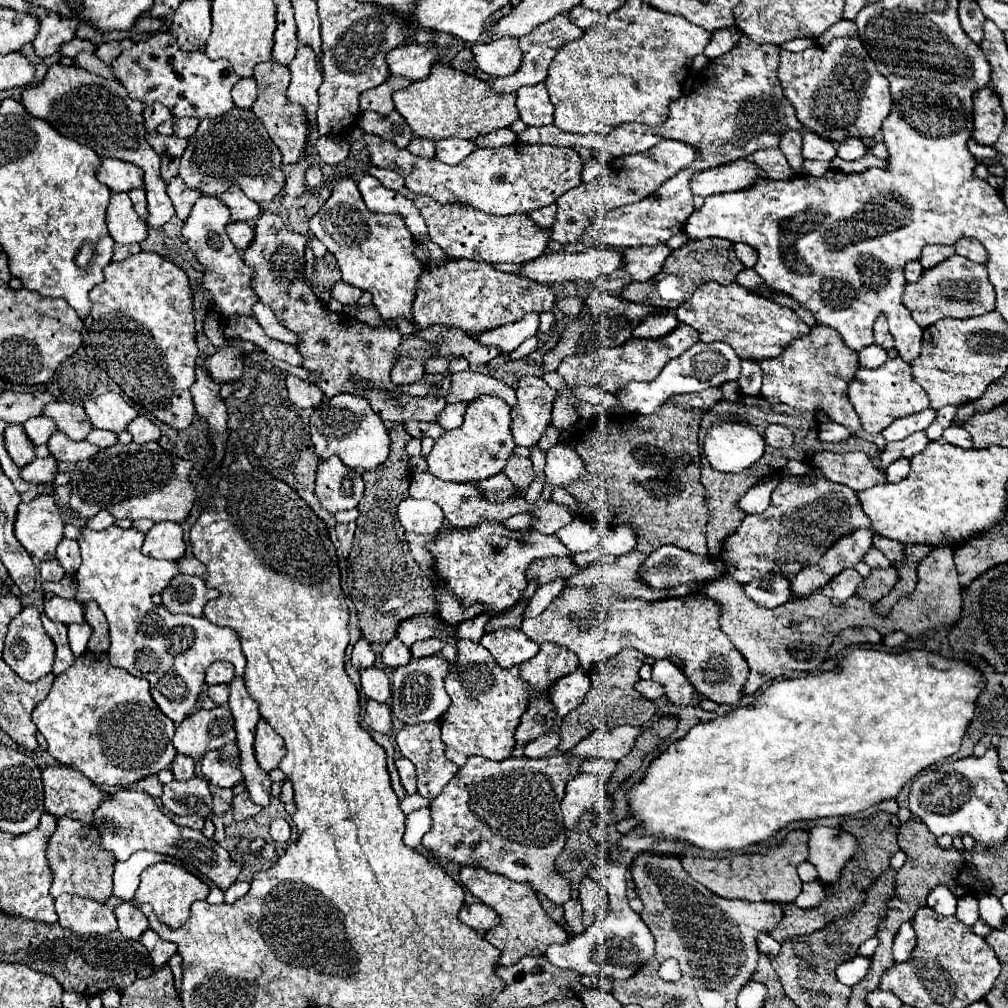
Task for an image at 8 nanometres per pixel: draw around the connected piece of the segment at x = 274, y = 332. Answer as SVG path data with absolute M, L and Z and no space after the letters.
M258 301L254 305L254 317L256 321L262 325L262 329L266 331L268 337L272 339L278 339L282 343L290 343L290 345L298 345L298 335L294 335L294 331L290 331L288 327L284 327L276 315L270 311L270 307L266 307L262 301Z

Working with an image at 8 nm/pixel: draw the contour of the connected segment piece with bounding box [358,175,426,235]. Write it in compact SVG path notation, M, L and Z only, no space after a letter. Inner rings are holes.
M364 175L358 181L358 189L362 193L364 203L372 213L400 213L412 235L426 233L426 225L416 209L416 205L398 191L390 191L380 185L380 181L372 175Z

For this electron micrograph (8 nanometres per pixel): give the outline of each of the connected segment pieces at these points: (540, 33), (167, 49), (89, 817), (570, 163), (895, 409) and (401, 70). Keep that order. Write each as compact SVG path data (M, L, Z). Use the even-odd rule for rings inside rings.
M568 11L562 13L562 15L556 15L552 21L544 23L544 25L538 25L530 35L524 35L522 39L518 39L520 43L520 49L522 49L522 65L520 69L514 73L514 75L506 75L506 77L496 77L490 87L496 91L496 93L514 93L518 91L518 87L524 87L524 85L536 85L540 81L546 79L546 73L548 73L548 67L554 59L554 55L558 53L558 47L562 47L564 43L568 41L574 41L582 35L584 31L578 27L578 25L572 25L570 17L568 17Z
M158 31L148 39L134 43L132 49L124 51L112 63L112 73L126 87L132 99L142 101L144 105L160 101L176 119L224 115L234 107L230 89L240 79L226 59L212 61L204 51L182 51L178 39L174 39L170 31Z
M48 765L48 767L44 767L42 769L42 783L44 783L46 811L50 815L54 815L56 819L60 819L60 817L78 819L86 827L90 827L94 823L94 811L102 805L102 801L110 799L110 793L94 787L94 783L90 783L84 775L80 775L76 769L66 767L66 765L60 765L60 767Z
M350 127L346 137L348 141L362 141L370 153L372 165L400 173L408 191L428 195L440 203L470 203L492 215L530 213L556 203L560 195L582 183L582 159L572 147L514 143L496 149L474 149L462 163L450 167L438 159L416 157L408 149L394 147L394 143L388 143L386 139L376 139L360 127Z
M900 357L888 359L882 367L876 367L876 369L860 369L848 385L848 397L850 397L850 403L854 405L854 411L858 413L862 429L866 433L880 433L894 419L918 413L918 411L926 409L930 403L926 399L926 391L922 391L922 387L918 387L918 383L910 371L910 365Z
M434 43L426 45L400 45L386 55L386 65L390 75L406 77L410 81L422 81L430 75L430 67L438 53Z

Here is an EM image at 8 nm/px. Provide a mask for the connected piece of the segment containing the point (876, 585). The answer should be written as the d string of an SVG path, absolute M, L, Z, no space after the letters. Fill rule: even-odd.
M872 569L869 577L865 578L862 587L858 589L858 595L866 601L880 601L884 595L888 595L898 583L898 573L892 569Z

